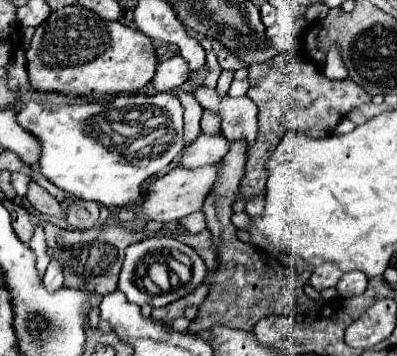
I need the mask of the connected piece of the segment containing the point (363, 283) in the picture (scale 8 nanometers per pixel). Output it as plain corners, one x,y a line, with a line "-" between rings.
351,271
351,273
345,273
339,283
337,283
337,293
339,297
357,297
361,295
365,289
367,289
367,275
361,273
361,271

